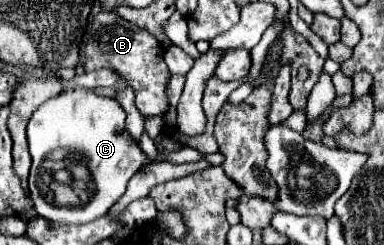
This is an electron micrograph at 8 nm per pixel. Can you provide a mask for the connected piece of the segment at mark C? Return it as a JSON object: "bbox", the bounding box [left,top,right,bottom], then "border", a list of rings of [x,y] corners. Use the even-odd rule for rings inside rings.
{"bbox":[27,88,225,224],"border":[[[67,88],[59,92],[57,96],[43,102],[31,116],[27,124],[27,138],[29,138],[29,152],[33,158],[31,172],[29,172],[29,192],[31,200],[35,202],[35,212],[43,218],[51,218],[61,224],[87,224],[89,220],[101,218],[109,212],[109,208],[123,196],[129,178],[143,168],[143,164],[149,162],[195,162],[195,160],[209,160],[211,166],[221,166],[225,156],[221,152],[215,152],[211,156],[201,156],[201,152],[195,152],[193,148],[181,148],[177,152],[159,152],[157,158],[149,158],[139,144],[129,136],[125,128],[125,112],[121,104],[115,98],[101,98],[95,94],[93,88]],[[55,148],[65,150],[77,150],[85,166],[89,168],[97,192],[95,196],[83,204],[83,206],[59,206],[55,204],[55,194],[51,194],[51,184],[45,184],[45,178],[41,178],[41,162],[51,154]]]}

